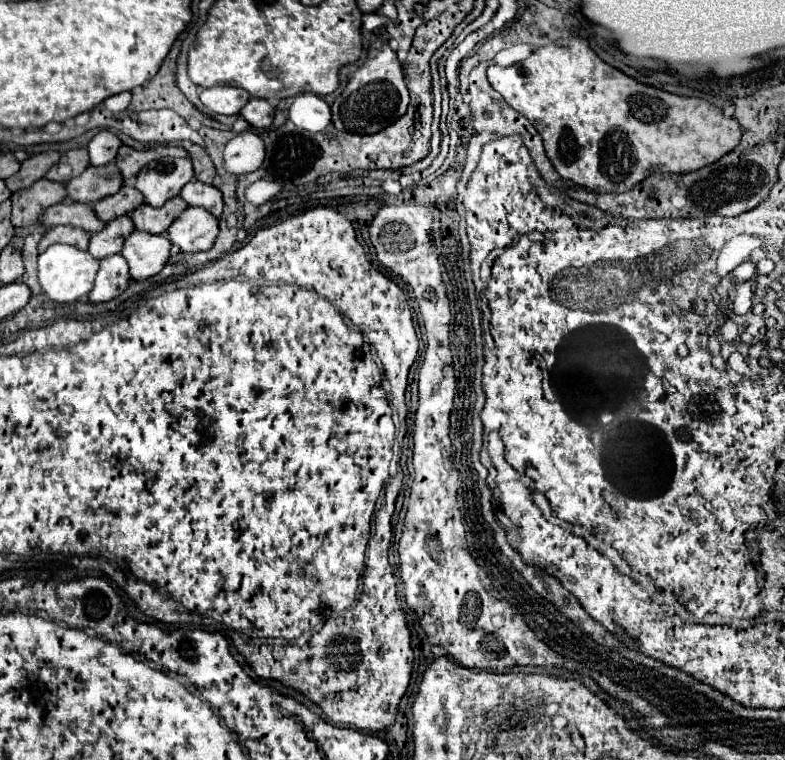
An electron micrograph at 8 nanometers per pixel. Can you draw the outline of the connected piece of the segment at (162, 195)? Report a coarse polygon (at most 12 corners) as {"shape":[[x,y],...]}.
{"shape":[[163,157],[137,175],[135,189],[151,207],[193,179],[189,159]]}

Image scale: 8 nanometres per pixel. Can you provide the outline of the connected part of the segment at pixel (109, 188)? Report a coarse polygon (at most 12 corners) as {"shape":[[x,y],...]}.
{"shape":[[113,163],[87,167],[65,183],[67,199],[93,205],[117,193]]}

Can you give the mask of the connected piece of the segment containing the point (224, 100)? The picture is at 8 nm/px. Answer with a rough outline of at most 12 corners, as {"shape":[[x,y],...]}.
{"shape":[[239,87],[199,91],[201,103],[219,115],[237,115],[249,101]]}

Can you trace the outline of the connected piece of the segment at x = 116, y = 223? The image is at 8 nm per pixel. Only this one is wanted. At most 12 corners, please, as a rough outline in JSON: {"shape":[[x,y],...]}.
{"shape":[[123,215],[91,235],[89,253],[105,259],[121,251],[133,221]]}

